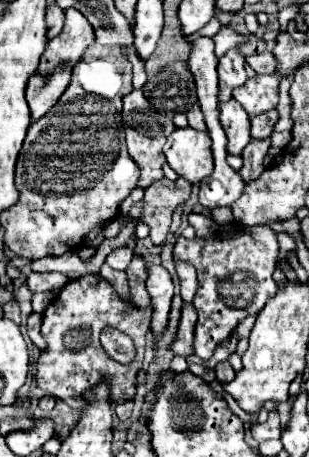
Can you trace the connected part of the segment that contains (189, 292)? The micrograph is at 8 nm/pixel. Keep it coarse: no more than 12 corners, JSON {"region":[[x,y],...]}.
{"region":[[176,259],[182,299],[192,301],[196,293],[196,269]]}

